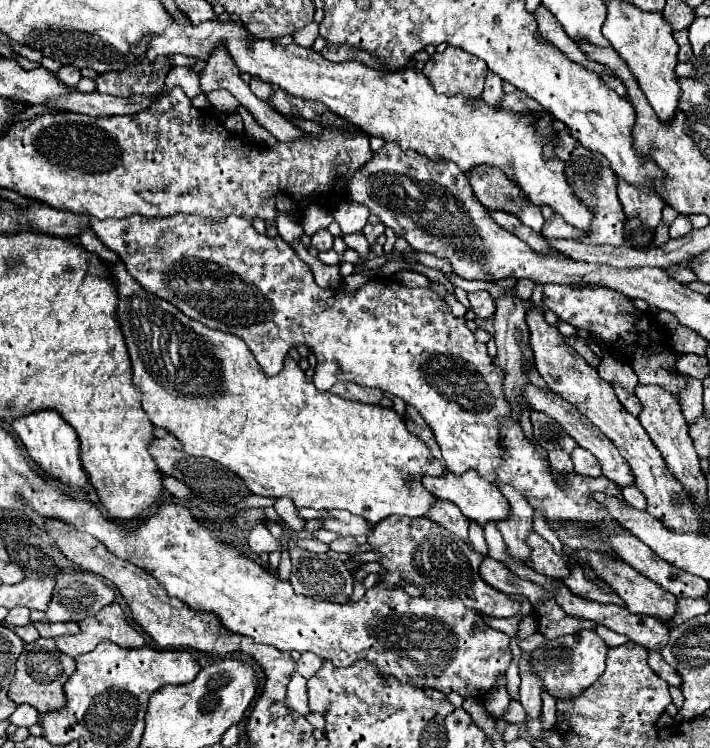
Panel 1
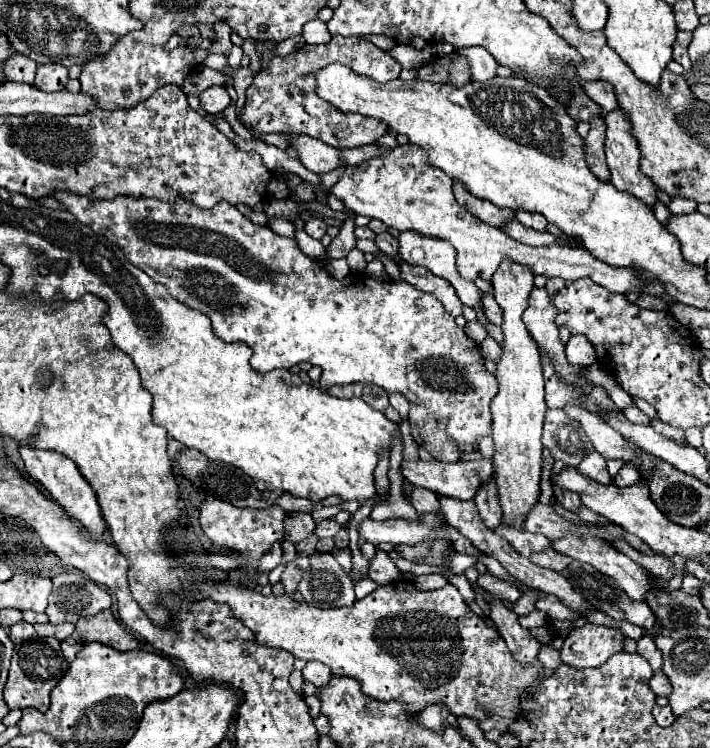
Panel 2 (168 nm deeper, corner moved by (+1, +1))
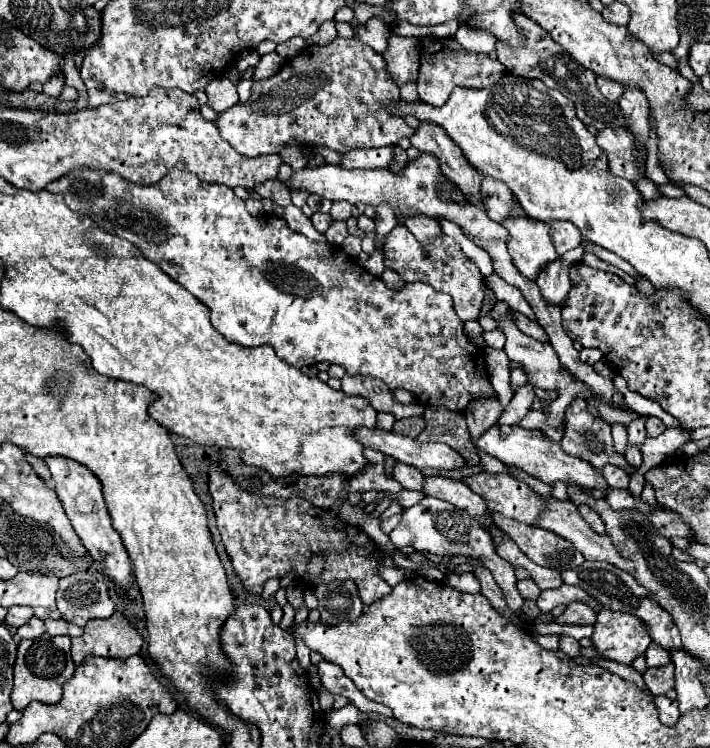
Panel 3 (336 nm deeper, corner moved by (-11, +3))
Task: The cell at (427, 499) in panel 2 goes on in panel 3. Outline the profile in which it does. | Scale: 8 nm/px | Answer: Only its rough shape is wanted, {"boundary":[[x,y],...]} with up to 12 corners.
{"boundary":[[404,463],[394,465],[394,479],[424,493],[426,475]]}

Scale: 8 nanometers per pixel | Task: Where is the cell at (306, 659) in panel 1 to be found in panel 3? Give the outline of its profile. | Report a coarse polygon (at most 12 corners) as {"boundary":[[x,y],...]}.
{"boundary":[[330,661],[318,663],[328,691],[348,697],[364,713],[394,717],[386,705],[370,701],[352,679]]}

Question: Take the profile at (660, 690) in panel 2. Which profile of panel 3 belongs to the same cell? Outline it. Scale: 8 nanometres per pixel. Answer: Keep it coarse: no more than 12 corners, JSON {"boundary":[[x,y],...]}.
{"boundary":[[674,665],[646,669],[644,683],[652,695],[674,689]]}

